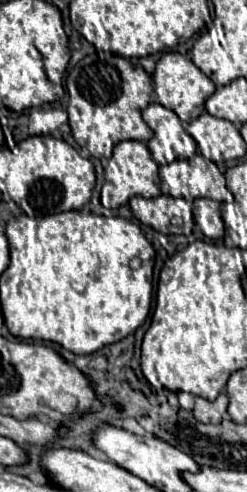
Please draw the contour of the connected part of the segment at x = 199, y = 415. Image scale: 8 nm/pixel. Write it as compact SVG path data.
M221 392L213 402L205 398L195 398L193 414L203 424L219 424L227 412L227 404L229 404L229 396L225 392Z

